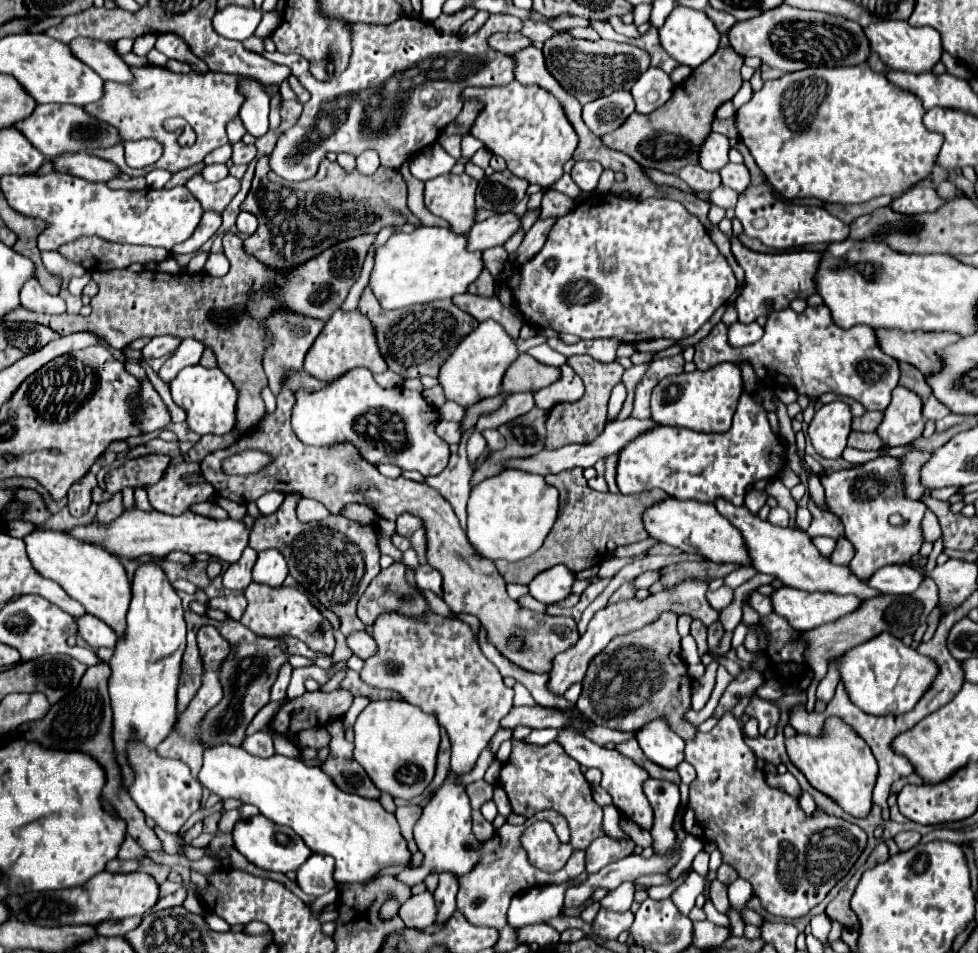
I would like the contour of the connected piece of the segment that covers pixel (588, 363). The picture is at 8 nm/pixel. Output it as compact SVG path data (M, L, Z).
M570 356L568 364L576 370L576 374L584 380L584 396L576 402L560 402L548 412L548 436L546 436L546 450L556 450L566 444L588 444L596 440L604 426L606 426L606 410L608 410L608 398L612 388L622 380L624 368L618 362L602 364L590 356Z

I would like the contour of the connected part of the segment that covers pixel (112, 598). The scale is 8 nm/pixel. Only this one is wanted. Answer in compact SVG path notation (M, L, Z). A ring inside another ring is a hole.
M34 530L24 536L28 558L38 574L48 580L58 582L68 596L78 600L84 610L102 622L106 622L118 638L126 632L126 610L130 604L130 580L122 562L98 546L72 540L66 532L50 532L50 530Z

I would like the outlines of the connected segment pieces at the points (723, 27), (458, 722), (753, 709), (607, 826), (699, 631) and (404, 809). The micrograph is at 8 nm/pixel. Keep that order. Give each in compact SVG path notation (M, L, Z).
M706 6L706 8L704 8L704 12L706 12L706 16L714 22L714 26L718 28L718 32L720 32L720 34L728 32L728 30L734 26L734 22L736 22L736 18L734 18L734 16L730 16L728 12L714 10L712 6Z
M426 610L422 618L386 612L380 614L372 624L372 638L378 644L378 652L364 660L364 668L360 672L362 682L374 688L390 688L398 692L406 702L420 706L424 712L436 714L438 724L446 728L452 744L452 770L456 774L470 772L484 746L500 728L500 720L512 710L514 698L514 690L502 682L498 668L494 668L494 664L490 664L490 660L486 660L478 648L478 640L472 628L458 618L444 618L432 610Z
M752 698L750 704L748 704L748 708L746 708L746 714L754 716L760 722L760 734L764 734L770 726L776 726L780 710L772 702L768 702L768 700Z
M612 804L604 806L604 834L606 836L626 838L626 834L618 828L618 822L620 822L620 812Z
M694 620L692 622L692 628L690 628L690 634L696 638L698 642L698 652L700 656L708 652L708 646L706 646L706 626L700 622L700 620Z
M410 804L410 806L398 806L396 808L396 818L400 822L400 828L402 828L402 836L410 842L412 840L412 828L414 824L418 822L422 814L422 808L416 806L416 804Z

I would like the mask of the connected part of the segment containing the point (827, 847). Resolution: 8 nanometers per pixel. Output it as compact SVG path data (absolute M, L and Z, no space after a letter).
M732 711L726 712L708 734L698 732L694 740L686 742L686 762L696 768L696 780L690 784L684 830L702 842L716 842L722 852L722 862L730 864L740 878L752 884L754 896L760 898L762 908L774 916L800 918L808 914L848 874L866 848L866 832L858 824L830 816L824 808L816 808L816 812L808 816L794 796L766 784L764 772L756 768L756 756L744 742L740 724L734 720Z

